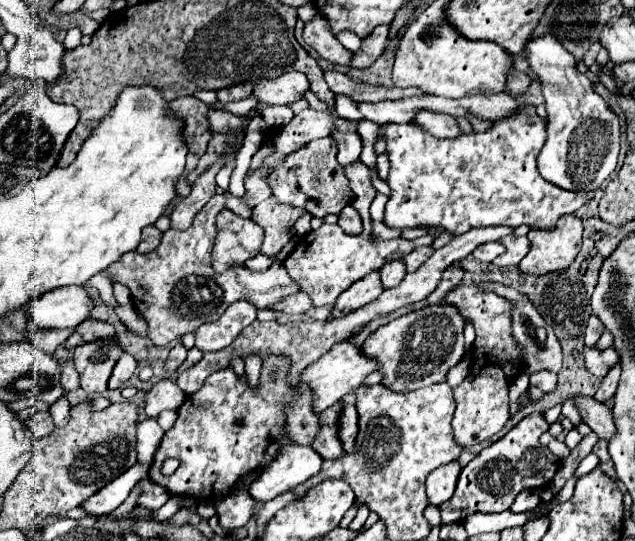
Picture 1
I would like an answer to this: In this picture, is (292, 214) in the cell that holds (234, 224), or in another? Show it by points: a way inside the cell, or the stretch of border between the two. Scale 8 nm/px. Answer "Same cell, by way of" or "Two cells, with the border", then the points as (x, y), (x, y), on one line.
Two cells, with the border (251, 218), (254, 219), (256, 223), (259, 223), (264, 228), (265, 231), (265, 237), (261, 248), (261, 252)

